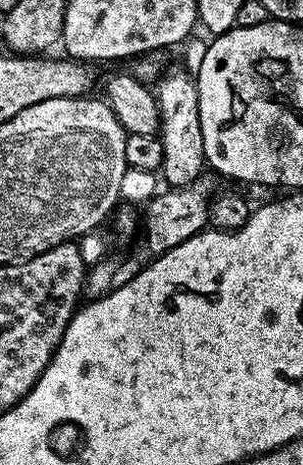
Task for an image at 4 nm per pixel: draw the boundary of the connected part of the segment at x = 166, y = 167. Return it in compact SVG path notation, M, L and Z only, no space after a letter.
M165 69L154 86L156 103L160 109L162 164L159 173L169 187L189 186L197 176L205 173L202 120L198 116L198 88L196 79L184 70Z

